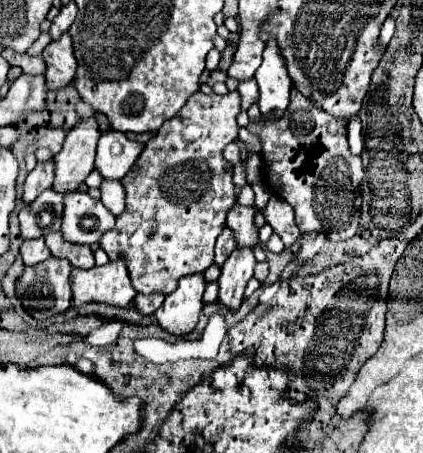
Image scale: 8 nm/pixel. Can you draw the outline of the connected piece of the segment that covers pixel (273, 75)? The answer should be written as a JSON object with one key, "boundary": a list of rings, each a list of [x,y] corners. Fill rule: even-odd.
{"boundary":[[[270,38],[264,46],[264,54],[262,54],[262,64],[256,70],[254,78],[258,82],[260,88],[260,112],[262,114],[270,114],[276,112],[274,116],[280,118],[282,112],[288,106],[288,98],[290,98],[290,76],[286,70],[286,60],[280,54],[280,46],[276,38]]]}

